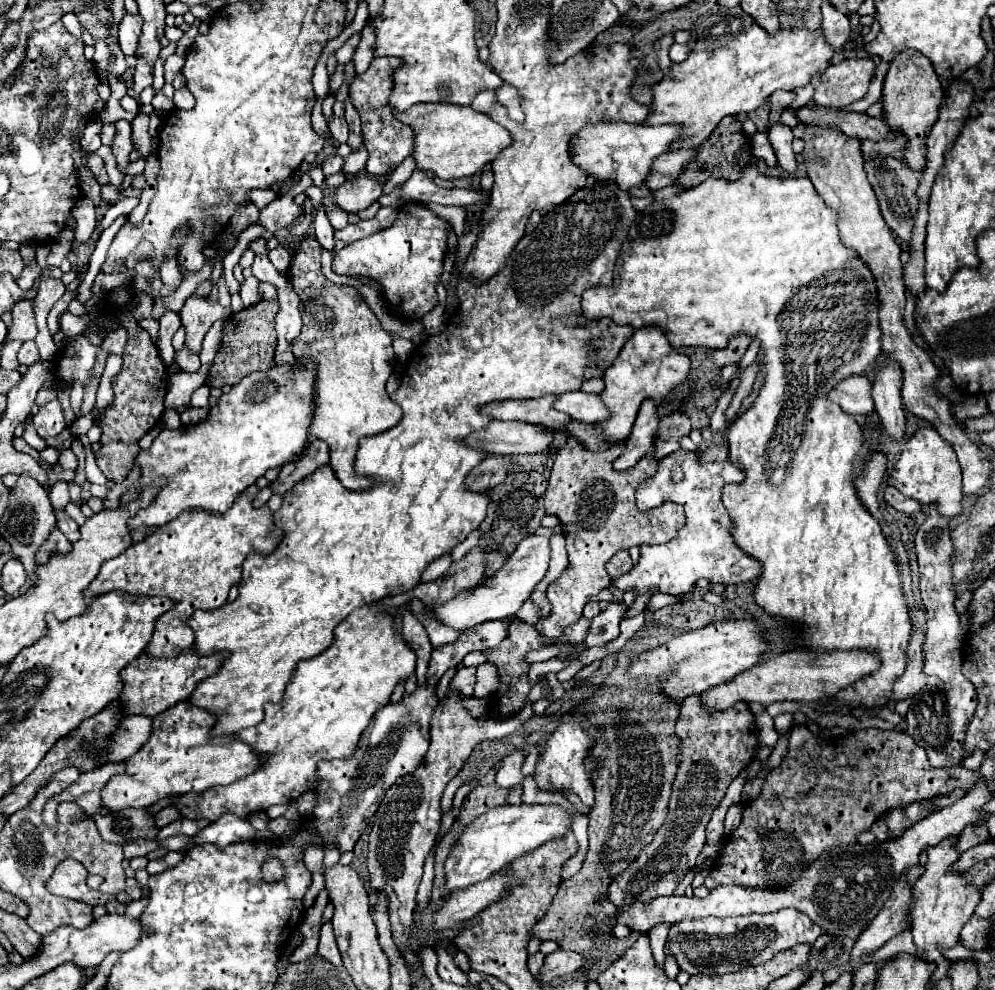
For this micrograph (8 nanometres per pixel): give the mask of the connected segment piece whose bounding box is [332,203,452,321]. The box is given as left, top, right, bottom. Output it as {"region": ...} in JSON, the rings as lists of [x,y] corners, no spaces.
{"region":[[[404,203],[398,207],[396,221],[370,237],[348,243],[334,255],[332,269],[338,275],[366,275],[382,285],[382,295],[388,299],[388,311],[396,317],[420,321],[436,307],[436,283],[442,275],[446,253],[446,233],[452,225],[432,213],[424,203]]]}

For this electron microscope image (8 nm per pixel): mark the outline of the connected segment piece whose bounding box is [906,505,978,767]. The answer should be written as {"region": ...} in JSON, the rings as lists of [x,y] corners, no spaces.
{"region":[[[936,505],[926,507],[926,521],[920,525],[916,533],[916,555],[918,555],[918,567],[920,567],[920,591],[922,591],[922,603],[928,609],[928,629],[926,629],[926,645],[924,645],[924,673],[928,677],[926,687],[920,689],[914,699],[912,707],[908,709],[906,723],[908,723],[908,735],[926,749],[928,759],[934,767],[952,767],[962,761],[962,743],[966,735],[966,727],[974,717],[974,709],[978,705],[976,701],[976,689],[974,685],[962,675],[962,625],[960,625],[960,613],[954,607],[956,601],[956,589],[952,585],[952,559],[956,555],[956,549],[952,545],[952,529],[950,519],[940,515]]]}

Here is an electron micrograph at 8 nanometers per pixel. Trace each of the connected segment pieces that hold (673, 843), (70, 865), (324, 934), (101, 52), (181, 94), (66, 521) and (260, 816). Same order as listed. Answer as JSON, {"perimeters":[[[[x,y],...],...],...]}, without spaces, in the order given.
{"perimeters":[[[[690,695],[682,699],[680,707],[680,717],[676,721],[676,735],[682,739],[680,769],[674,781],[674,791],[668,807],[670,811],[654,841],[646,845],[636,861],[632,861],[632,865],[628,865],[628,869],[616,875],[608,885],[604,901],[614,903],[616,907],[622,907],[622,903],[648,903],[654,897],[674,893],[686,871],[694,867],[706,843],[704,831],[712,811],[722,801],[730,781],[750,765],[758,747],[756,719],[748,703],[738,701],[726,711],[716,711],[708,709],[700,701],[700,695]]],[[[66,859],[62,861],[50,881],[46,883],[48,891],[58,895],[58,897],[68,897],[68,899],[78,899],[90,905],[104,905],[108,899],[102,899],[100,891],[94,891],[86,885],[86,875],[88,871],[76,861],[76,859]]],[[[331,921],[326,922],[321,927],[318,953],[323,958],[330,961],[336,968],[343,968],[341,955],[336,944]]],[[[95,40],[93,62],[99,70],[105,70],[109,63],[111,51],[105,41]]],[[[186,87],[176,89],[176,93],[174,93],[174,105],[176,105],[176,109],[192,109],[194,107],[192,93]]],[[[60,511],[60,513],[56,513],[56,525],[60,527],[60,531],[70,539],[70,543],[74,543],[76,539],[80,539],[80,531],[78,531],[78,523],[74,521],[74,519],[70,519],[64,511]]],[[[260,811],[249,815],[248,820],[254,829],[261,831],[267,829],[270,819],[265,811]]]]}

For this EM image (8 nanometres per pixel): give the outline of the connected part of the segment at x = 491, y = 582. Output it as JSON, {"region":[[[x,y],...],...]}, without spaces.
{"region":[[[530,535],[524,541],[520,541],[520,545],[510,555],[506,565],[494,577],[490,577],[486,581],[486,585],[480,585],[470,593],[460,593],[460,597],[456,597],[444,605],[436,605],[430,611],[438,621],[442,621],[454,629],[464,629],[464,627],[474,627],[484,621],[514,617],[518,613],[518,609],[522,607],[522,603],[532,595],[536,585],[546,575],[548,563],[550,563],[548,537]]]}

